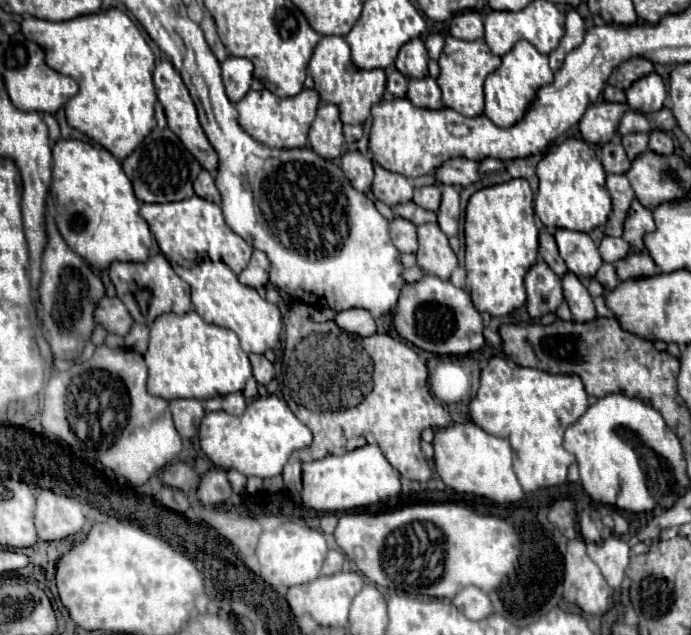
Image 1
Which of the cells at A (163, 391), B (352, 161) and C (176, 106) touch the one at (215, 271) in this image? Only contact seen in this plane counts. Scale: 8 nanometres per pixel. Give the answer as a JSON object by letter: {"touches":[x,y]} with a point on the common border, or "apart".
{"A":{"touches":[223,327]},"B":"apart","C":"apart"}

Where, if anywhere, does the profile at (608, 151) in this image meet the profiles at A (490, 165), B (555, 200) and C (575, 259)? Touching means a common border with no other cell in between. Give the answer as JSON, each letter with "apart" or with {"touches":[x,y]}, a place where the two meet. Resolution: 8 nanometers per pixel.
{"A":"apart","B":{"touches":[601,163]},"C":"apart"}

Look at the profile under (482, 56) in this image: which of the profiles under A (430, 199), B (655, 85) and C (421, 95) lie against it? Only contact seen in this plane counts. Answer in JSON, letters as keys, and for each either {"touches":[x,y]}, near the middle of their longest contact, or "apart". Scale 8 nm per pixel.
{"A":"apart","B":"apart","C":{"touches":[440,92]}}

